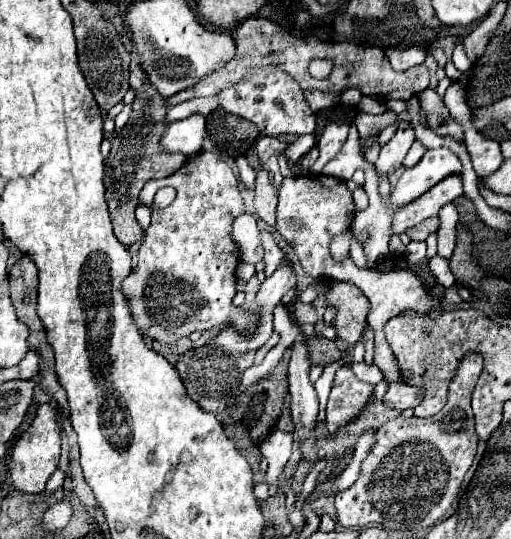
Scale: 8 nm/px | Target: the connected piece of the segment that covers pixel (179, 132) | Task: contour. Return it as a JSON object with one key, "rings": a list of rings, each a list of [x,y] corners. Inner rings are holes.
{"rings":[[[190,115],[178,123],[170,123],[162,137],[162,147],[166,151],[180,151],[184,155],[198,153],[206,139],[206,117]]]}

